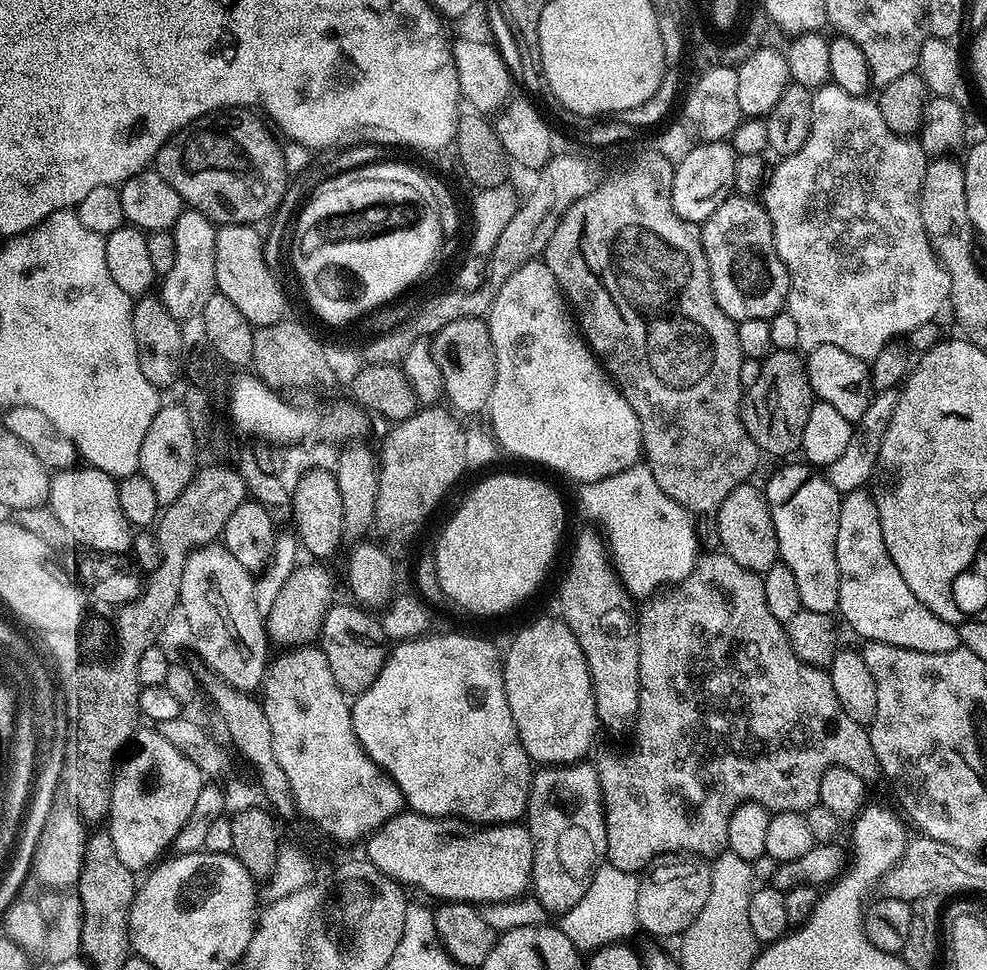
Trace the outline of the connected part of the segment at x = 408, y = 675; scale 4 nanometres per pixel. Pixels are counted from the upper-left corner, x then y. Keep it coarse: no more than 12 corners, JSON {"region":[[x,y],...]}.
{"region":[[480,636],[399,641],[351,701],[423,816],[525,815],[534,773]]}

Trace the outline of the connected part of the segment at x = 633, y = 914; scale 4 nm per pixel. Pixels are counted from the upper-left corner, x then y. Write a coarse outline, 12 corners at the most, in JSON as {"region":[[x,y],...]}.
{"region":[[601,866],[558,927],[581,952],[640,928],[639,879]]}

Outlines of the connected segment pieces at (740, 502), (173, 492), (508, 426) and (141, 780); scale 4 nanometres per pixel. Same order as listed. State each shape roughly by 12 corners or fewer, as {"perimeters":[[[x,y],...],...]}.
{"perimeters":[[[738,486],[715,513],[719,547],[763,574],[780,547],[768,500]],[[165,403],[140,451],[139,475],[162,506],[198,471],[184,404]],[[554,274],[486,315],[496,444],[579,482],[642,456],[639,418]],[[141,727],[115,769],[106,831],[133,874],[173,847],[206,785]]]}

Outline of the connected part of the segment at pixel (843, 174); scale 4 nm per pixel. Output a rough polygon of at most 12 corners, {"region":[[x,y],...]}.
{"region":[[812,93],[763,185],[800,348],[871,362],[945,311],[929,155]]}

